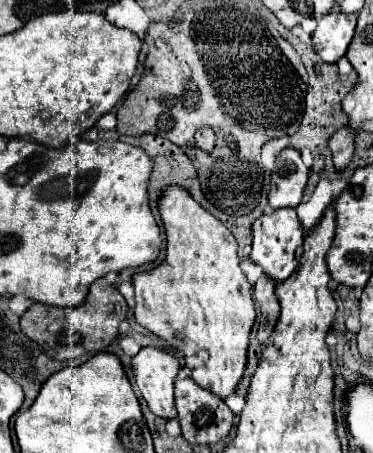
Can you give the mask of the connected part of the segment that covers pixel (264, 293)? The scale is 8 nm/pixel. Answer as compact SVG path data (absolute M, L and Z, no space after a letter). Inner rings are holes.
M264 275L254 285L254 297L260 305L260 319L258 319L260 343L264 343L270 337L270 333L278 321L278 315L280 315L280 303L278 303L278 297L274 293L274 287L276 287L276 283Z

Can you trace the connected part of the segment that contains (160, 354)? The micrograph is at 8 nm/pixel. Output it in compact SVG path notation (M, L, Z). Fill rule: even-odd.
M144 347L138 351L138 355L132 357L136 385L150 411L162 419L176 417L174 379L178 369L178 359L156 347Z

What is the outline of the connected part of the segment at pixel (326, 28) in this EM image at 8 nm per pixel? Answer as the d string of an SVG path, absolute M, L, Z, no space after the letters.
M326 13L320 17L316 31L312 33L312 45L326 63L336 63L344 57L356 27L356 15Z

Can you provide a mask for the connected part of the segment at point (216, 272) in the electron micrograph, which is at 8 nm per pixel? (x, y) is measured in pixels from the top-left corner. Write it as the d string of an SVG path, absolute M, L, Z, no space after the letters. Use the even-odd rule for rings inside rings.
M172 185L164 191L160 199L160 215L166 227L166 259L152 271L136 273L132 277L136 289L136 321L152 331L154 335L166 339L172 347L184 353L186 367L192 371L192 379L226 399L232 395L246 371L248 359L248 345L250 345L250 331L256 321L256 305L252 297L252 285L248 283L246 275L240 269L238 253L236 253L236 239L234 235L206 209L202 209L188 191L178 185Z

